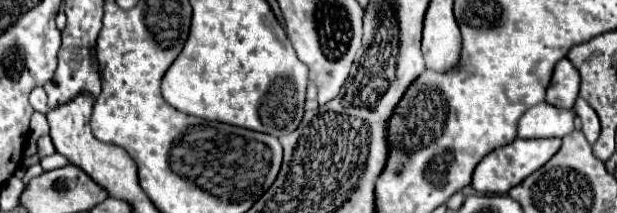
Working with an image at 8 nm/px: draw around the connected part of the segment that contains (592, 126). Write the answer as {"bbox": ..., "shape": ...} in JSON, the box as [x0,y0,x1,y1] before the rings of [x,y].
{"bbox":[575,99,601,143],"shape":[[[577,99],[575,101],[575,113],[581,117],[581,123],[583,123],[583,127],[581,127],[581,131],[583,131],[583,135],[587,137],[587,141],[589,143],[595,143],[597,141],[597,137],[599,137],[599,131],[601,131],[601,125],[599,125],[599,117],[597,117],[597,113],[589,107],[589,103],[585,103],[585,99]]]}

